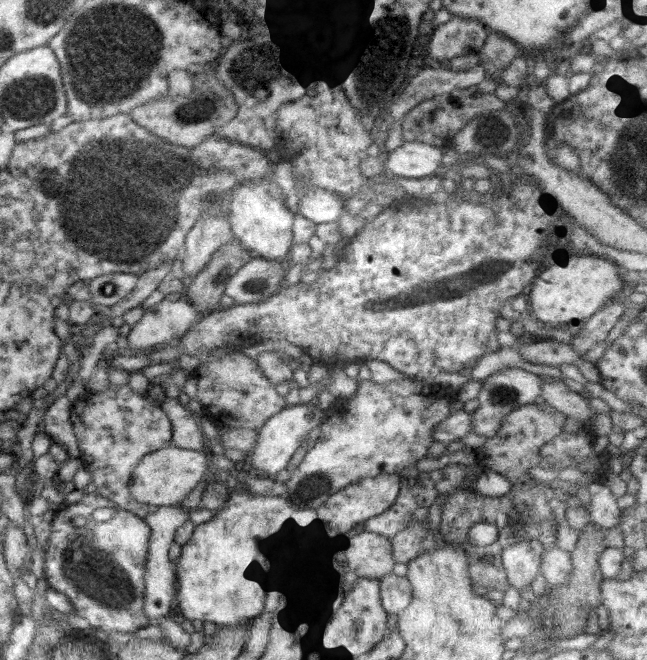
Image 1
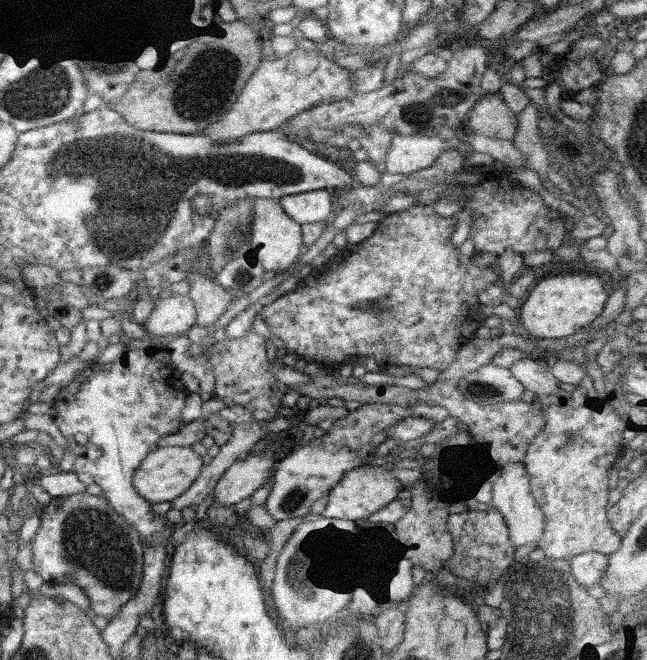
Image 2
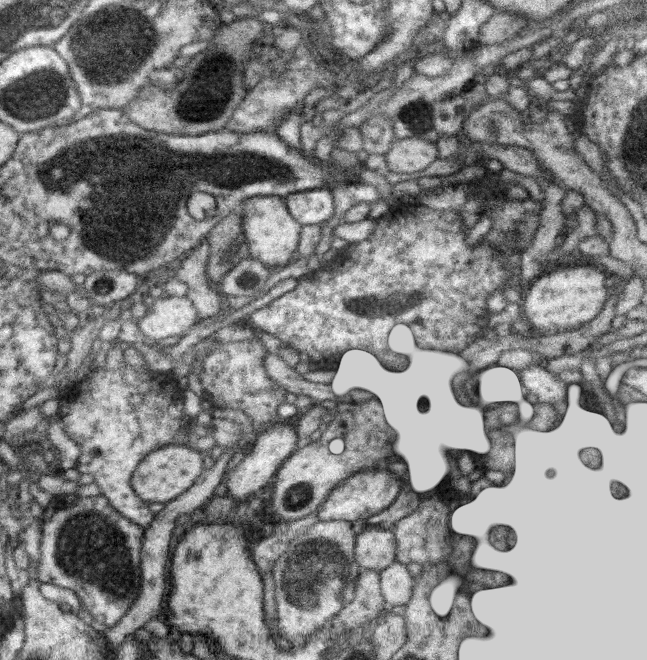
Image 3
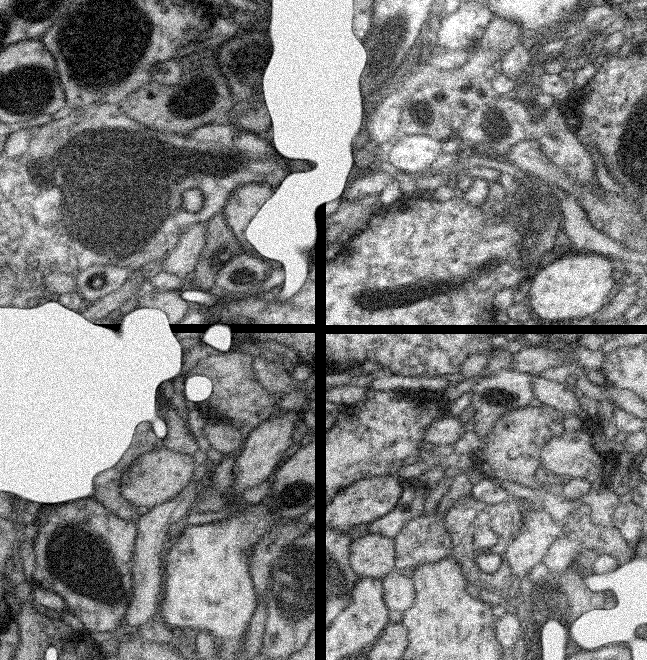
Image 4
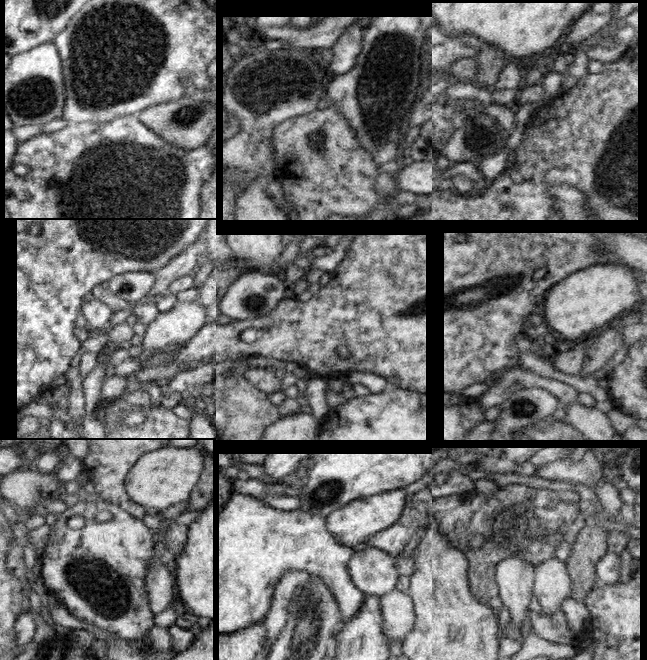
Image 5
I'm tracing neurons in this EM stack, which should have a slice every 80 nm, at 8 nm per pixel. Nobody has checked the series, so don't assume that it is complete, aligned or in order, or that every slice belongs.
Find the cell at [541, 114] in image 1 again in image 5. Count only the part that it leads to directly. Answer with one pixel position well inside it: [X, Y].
[634, 252]

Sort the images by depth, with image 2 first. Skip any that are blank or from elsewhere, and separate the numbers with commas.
2, 3, 4, 1, 5

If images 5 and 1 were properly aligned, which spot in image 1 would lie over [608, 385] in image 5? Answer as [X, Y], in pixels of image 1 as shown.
[595, 372]

